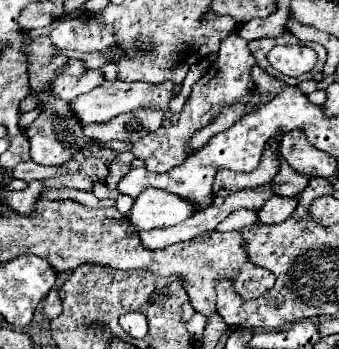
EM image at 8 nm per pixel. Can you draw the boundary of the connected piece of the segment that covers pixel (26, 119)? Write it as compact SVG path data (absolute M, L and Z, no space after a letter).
M41 103L37 105L37 109L33 109L33 111L29 111L29 113L23 113L21 117L19 117L19 129L21 129L21 133L39 117L43 113L43 107L41 107Z

